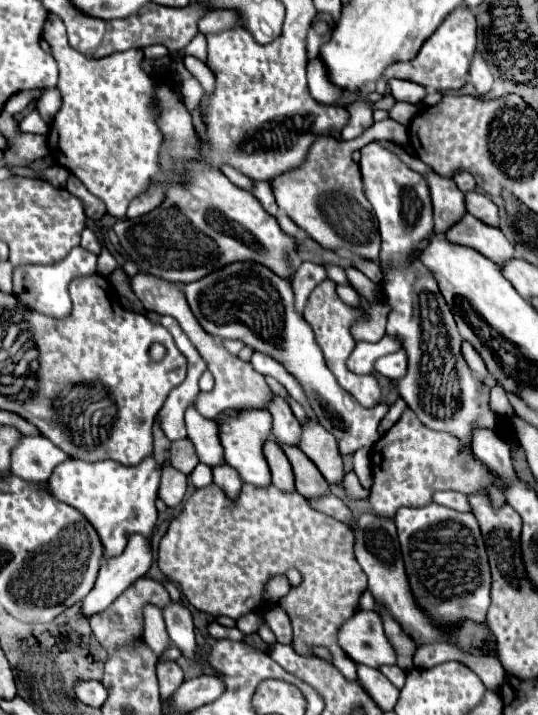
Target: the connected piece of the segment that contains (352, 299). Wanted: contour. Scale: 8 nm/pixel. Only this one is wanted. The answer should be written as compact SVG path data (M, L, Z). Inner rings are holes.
M336 285L336 293L338 293L338 297L346 305L350 305L350 307L358 307L360 305L360 297L356 295L356 291L352 287L348 287L348 285Z

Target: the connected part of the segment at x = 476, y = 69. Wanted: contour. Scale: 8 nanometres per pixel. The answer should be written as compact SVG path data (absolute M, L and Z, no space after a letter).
M476 53L474 59L472 59L470 81L472 81L472 85L476 87L476 91L478 91L480 97L484 97L484 95L490 91L490 87L492 87L492 81L494 81L494 79L492 79L490 69L488 69L488 65L486 65L486 61L484 61L484 57L482 57L480 53Z

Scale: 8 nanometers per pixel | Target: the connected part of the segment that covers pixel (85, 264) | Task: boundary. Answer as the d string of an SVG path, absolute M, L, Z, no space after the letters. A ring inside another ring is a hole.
M74 247L62 261L56 265L20 265L14 269L14 295L34 311L50 315L54 319L64 319L72 311L72 301L68 295L68 283L76 277L96 273L96 255L88 253L82 247Z

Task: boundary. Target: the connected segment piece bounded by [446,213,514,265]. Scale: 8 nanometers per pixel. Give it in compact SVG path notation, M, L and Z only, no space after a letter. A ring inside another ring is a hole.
M464 215L452 229L448 229L446 237L452 243L460 243L472 249L478 249L484 257L492 259L494 263L504 263L514 257L514 247L502 235L498 227L484 225L480 219L472 215Z

